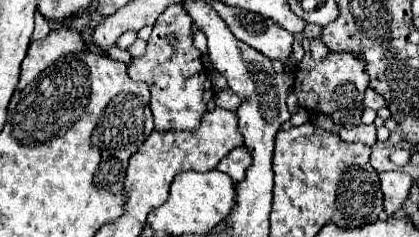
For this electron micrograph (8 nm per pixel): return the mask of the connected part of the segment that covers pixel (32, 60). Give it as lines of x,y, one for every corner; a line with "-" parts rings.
61,30
61,32
51,32
43,40
33,40
29,44
27,56
21,64
21,78
17,90
25,88
37,74
41,74
49,64
53,64
57,58
71,54
71,52
81,52
85,48
81,36
73,30

